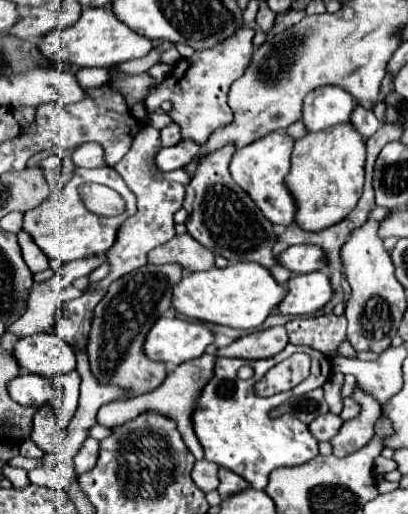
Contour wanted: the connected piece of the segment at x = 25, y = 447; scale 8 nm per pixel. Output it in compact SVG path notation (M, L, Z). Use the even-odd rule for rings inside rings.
M24 440L20 444L20 454L26 458L36 458L36 460L42 460L42 456L44 456L44 452L32 440Z

